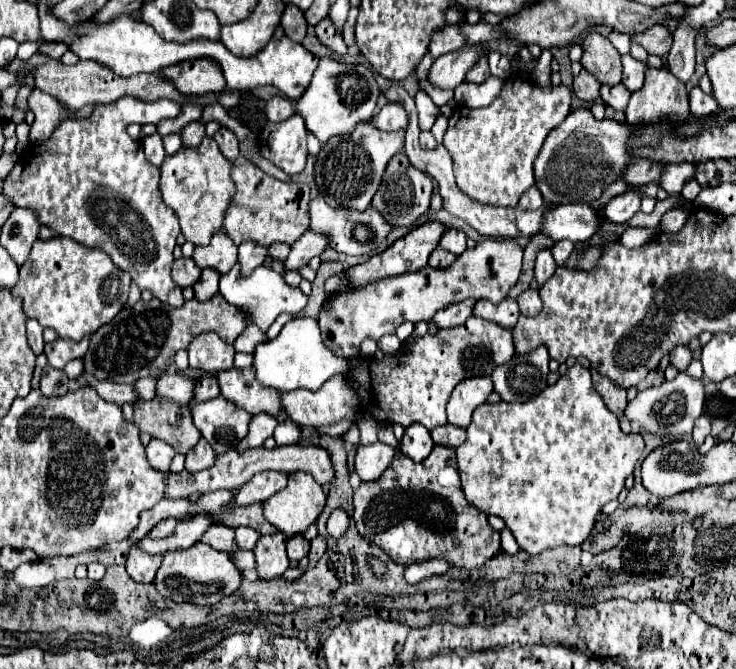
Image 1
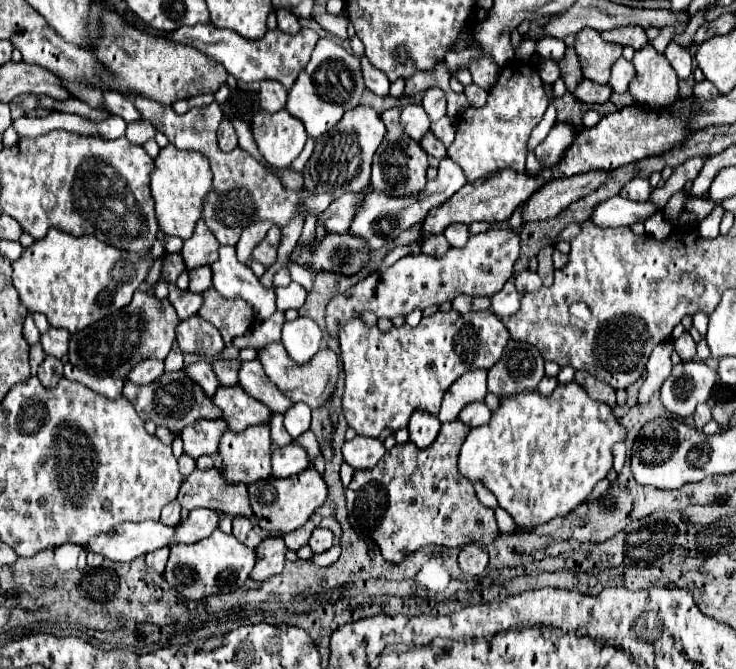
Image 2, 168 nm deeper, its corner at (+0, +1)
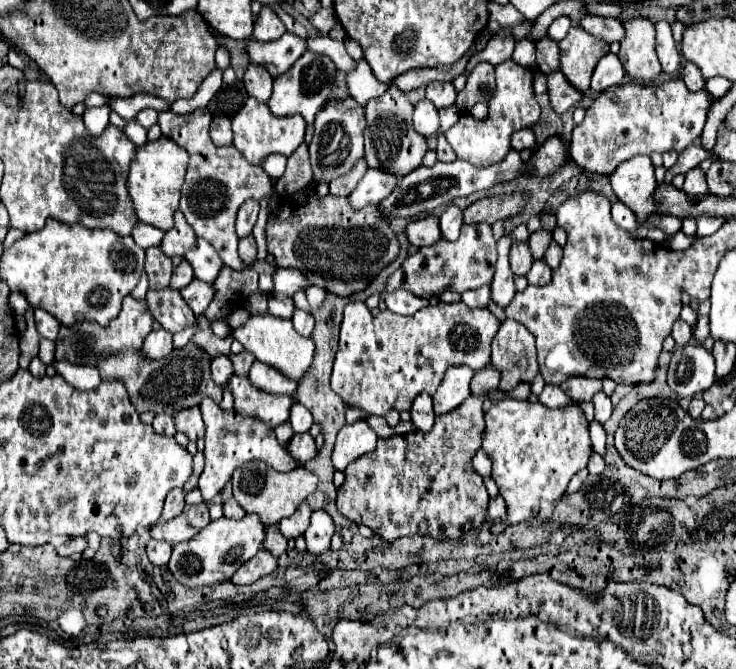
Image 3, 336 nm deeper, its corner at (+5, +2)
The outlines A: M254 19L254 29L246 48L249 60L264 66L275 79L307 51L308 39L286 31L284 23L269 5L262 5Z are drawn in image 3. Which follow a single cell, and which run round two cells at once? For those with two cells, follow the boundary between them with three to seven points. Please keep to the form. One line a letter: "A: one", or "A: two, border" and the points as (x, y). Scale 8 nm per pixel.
A: two, border (286, 31), (281, 36), (270, 41), (251, 39)

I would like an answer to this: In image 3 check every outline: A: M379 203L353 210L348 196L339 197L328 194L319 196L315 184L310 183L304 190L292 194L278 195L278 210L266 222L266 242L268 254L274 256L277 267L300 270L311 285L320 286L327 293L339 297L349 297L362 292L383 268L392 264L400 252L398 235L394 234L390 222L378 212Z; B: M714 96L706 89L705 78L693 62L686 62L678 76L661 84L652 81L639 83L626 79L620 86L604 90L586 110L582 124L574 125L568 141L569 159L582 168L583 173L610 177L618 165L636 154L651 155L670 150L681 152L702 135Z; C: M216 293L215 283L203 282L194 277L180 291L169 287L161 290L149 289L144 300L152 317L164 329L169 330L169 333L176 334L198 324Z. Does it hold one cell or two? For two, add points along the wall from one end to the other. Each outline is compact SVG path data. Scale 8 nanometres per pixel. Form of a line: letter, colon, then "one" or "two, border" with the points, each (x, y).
A: one
B: two, border (678, 75), (679, 79), (692, 91), (705, 88)
C: two, border (180, 291), (180, 296), (198, 319)

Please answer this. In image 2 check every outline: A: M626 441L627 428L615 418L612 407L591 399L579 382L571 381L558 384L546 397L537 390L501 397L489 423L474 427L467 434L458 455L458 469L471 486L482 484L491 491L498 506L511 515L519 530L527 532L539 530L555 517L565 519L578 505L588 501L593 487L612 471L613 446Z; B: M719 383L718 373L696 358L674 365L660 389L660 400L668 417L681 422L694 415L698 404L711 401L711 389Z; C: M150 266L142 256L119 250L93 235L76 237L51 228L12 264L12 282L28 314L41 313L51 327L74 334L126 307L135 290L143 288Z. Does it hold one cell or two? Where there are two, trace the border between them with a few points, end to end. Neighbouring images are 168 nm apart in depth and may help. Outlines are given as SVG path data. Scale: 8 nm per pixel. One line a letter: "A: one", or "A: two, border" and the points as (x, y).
A: one
B: one
C: one

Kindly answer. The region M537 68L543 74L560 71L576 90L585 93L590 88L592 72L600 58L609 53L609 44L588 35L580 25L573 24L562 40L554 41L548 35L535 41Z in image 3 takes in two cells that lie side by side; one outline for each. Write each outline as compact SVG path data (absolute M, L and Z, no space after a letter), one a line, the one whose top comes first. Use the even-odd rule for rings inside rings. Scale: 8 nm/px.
M573 24L565 38L558 41L560 72L576 90L585 93L590 88L592 72L600 58L609 53L609 44L588 35L580 25Z
M548 35L535 41L537 68L543 74L560 71L560 50L558 41L552 40Z

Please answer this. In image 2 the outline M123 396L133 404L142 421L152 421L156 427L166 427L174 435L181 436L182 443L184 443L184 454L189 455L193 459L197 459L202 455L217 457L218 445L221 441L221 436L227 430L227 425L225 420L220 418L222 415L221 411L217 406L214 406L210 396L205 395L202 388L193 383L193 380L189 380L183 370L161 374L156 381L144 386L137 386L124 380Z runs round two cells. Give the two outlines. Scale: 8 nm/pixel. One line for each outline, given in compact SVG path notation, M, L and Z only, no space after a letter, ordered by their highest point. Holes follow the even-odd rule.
M183 370L161 374L156 381L144 386L124 380L123 396L133 404L142 421L152 421L156 427L166 427L176 436L180 436L185 427L197 424L198 420L216 420L222 415L210 396L205 395L193 380L189 380Z
M198 420L197 424L185 427L181 433L184 454L193 459L202 455L217 457L221 436L227 430L225 420Z

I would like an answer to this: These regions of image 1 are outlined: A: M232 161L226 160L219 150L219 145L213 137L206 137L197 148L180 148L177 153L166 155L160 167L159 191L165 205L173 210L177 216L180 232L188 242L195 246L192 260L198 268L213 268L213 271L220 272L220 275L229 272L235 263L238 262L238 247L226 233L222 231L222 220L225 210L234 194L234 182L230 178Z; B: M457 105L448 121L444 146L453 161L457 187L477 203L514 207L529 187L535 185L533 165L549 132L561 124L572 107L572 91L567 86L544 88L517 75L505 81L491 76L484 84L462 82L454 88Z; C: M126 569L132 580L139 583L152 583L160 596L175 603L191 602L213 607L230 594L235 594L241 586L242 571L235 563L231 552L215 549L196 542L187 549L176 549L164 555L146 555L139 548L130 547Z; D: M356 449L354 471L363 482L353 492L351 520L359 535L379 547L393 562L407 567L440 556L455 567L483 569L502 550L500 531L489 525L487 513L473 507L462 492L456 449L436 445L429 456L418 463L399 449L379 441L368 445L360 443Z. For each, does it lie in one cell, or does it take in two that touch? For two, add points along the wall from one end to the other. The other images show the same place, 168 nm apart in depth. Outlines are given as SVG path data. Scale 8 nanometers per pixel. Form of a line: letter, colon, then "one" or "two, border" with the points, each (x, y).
A: two, border (221, 231), (216, 231), (204, 245), (195, 246)
B: two, border (504, 81), (497, 95), (487, 105), (479, 107), (457, 105)
C: two, border (164, 555), (158, 569), (152, 582)
D: two, border (397, 449), (392, 460), (375, 479), (363, 481)

